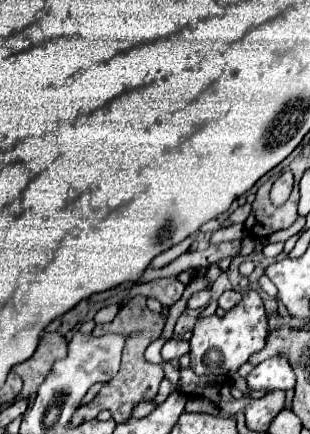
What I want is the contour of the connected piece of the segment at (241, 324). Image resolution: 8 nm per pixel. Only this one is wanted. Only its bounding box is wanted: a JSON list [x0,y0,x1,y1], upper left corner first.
[191,290,269,376]

